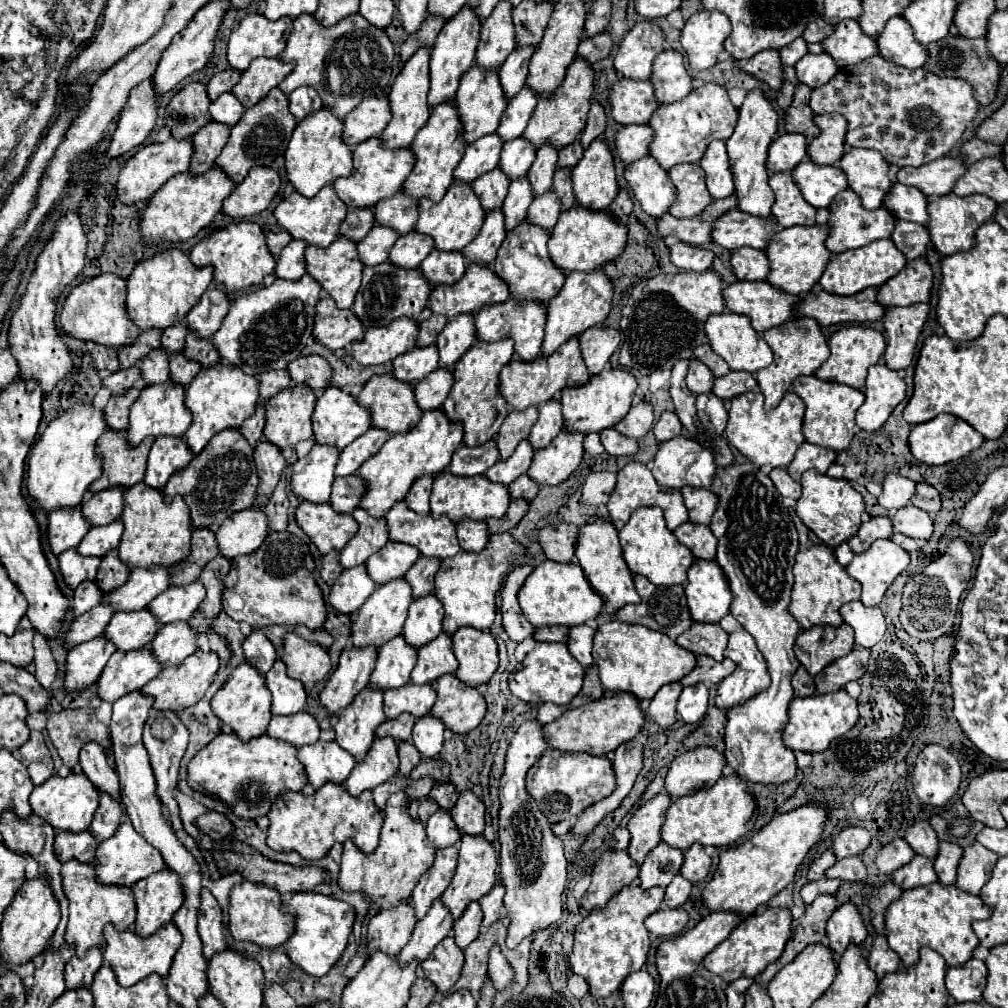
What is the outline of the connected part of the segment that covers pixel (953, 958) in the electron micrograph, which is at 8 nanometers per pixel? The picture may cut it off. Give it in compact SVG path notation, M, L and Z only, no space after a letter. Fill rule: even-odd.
M933 882L929 886L917 886L911 890L903 890L901 898L895 900L891 904L891 908L887 908L887 912L885 912L885 934L887 934L887 942L889 942L891 950L895 950L899 954L899 958L905 966L913 966L919 960L921 946L929 946L935 952L939 952L949 966L961 966L963 962L967 962L971 958L973 948L979 944L979 940L971 928L971 922L977 918L987 918L987 916L991 916L991 908L979 896L959 890L955 884L943 886L941 882Z

